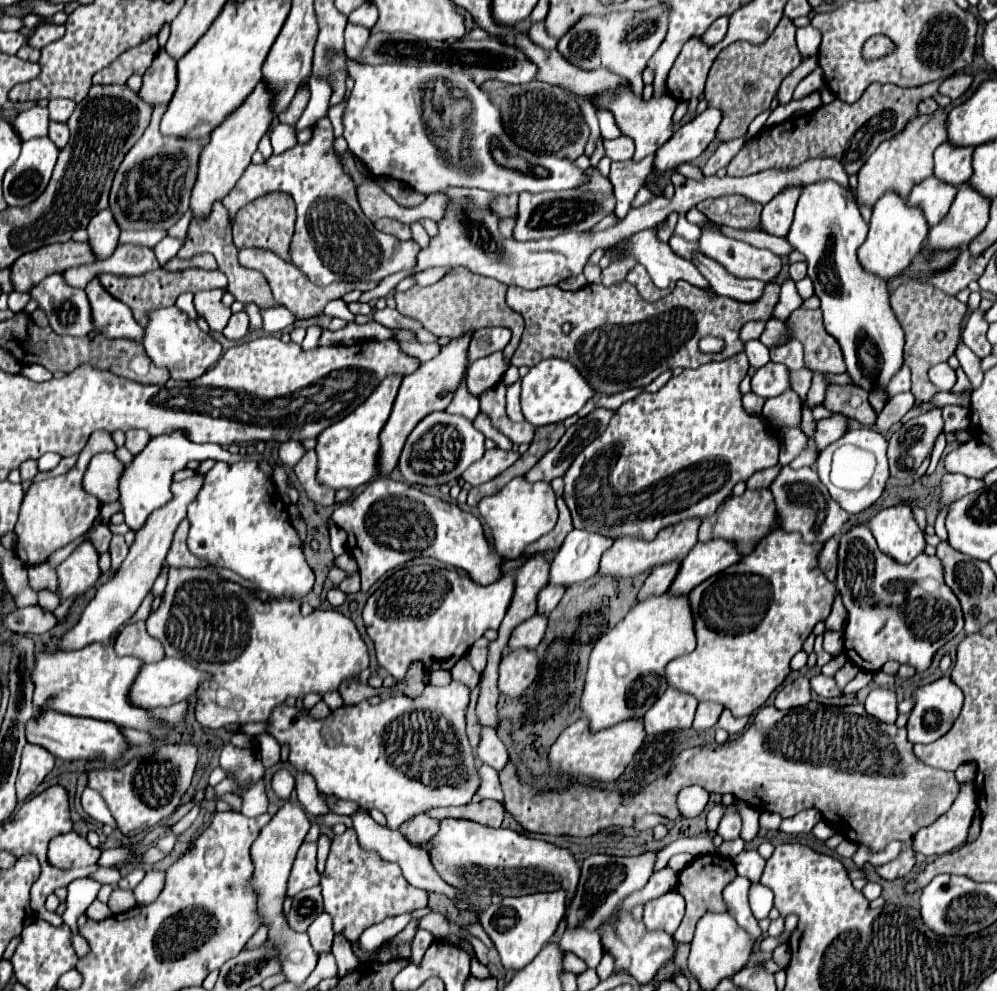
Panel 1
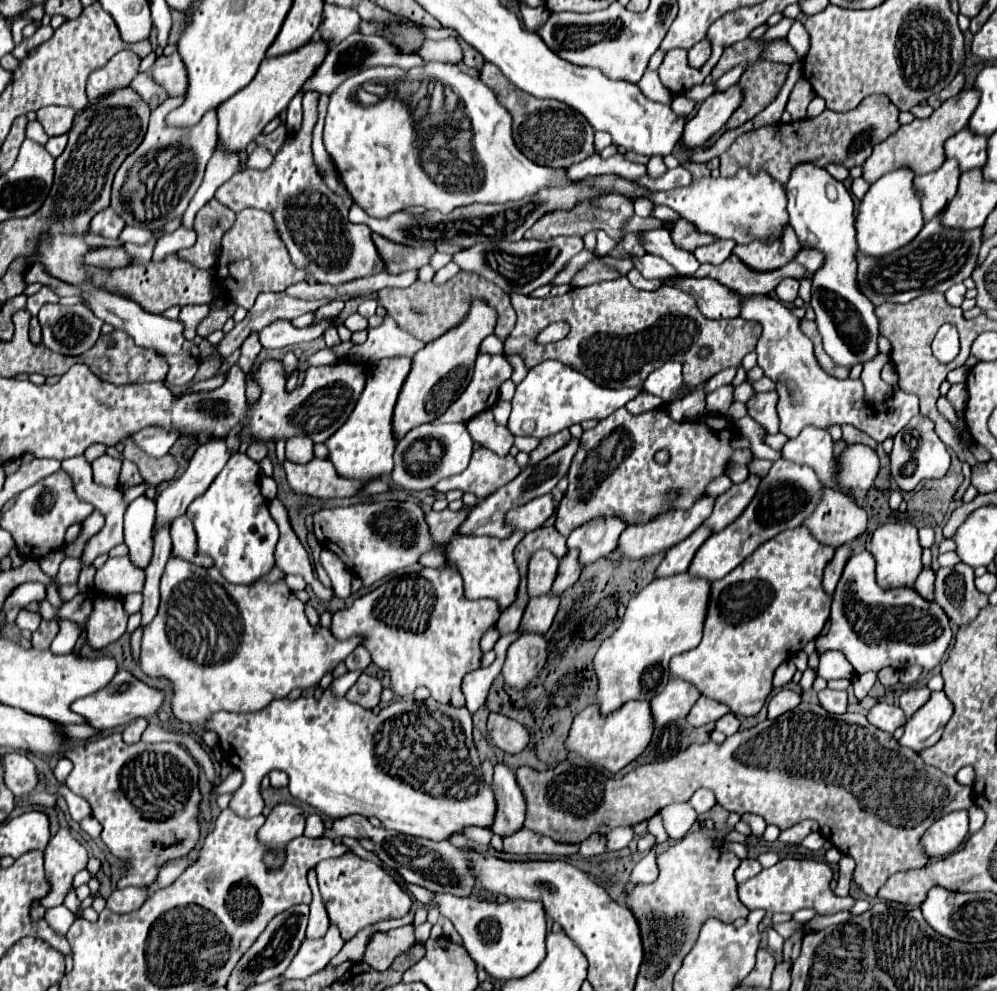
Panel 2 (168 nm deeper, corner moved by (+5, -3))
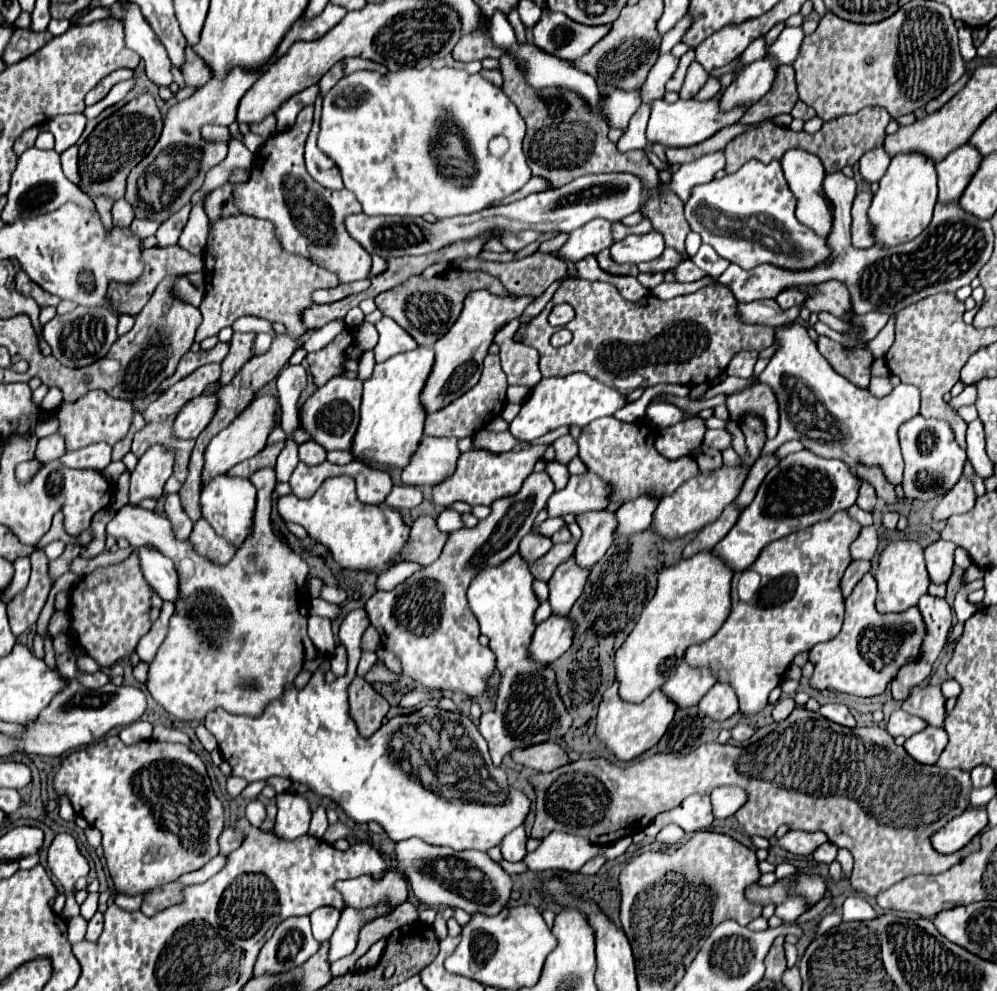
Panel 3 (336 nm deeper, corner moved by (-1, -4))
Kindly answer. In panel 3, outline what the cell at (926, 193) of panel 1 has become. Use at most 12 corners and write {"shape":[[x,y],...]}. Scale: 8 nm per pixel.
{"shape":[[961,145],[935,165],[939,203],[959,201],[981,153]]}

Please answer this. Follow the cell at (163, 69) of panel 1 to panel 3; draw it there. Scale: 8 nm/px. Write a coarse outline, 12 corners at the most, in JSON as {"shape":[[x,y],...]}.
{"shape":[[185,47],[181,75],[187,87],[201,87],[211,79],[209,67]]}

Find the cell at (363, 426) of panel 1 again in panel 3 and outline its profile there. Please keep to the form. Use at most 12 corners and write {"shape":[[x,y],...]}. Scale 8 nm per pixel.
{"shape":[[433,349],[363,381],[351,455],[403,469],[423,437]]}

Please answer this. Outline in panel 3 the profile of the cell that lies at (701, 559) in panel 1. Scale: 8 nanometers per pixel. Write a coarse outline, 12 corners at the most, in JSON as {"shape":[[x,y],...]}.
{"shape":[[791,453],[713,555],[745,571],[771,541],[851,507],[843,461]]}

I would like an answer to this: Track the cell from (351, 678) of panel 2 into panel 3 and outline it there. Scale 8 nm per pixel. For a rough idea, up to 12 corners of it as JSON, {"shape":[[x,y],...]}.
{"shape":[[371,651],[361,655],[357,677],[365,677],[375,665],[377,655]]}

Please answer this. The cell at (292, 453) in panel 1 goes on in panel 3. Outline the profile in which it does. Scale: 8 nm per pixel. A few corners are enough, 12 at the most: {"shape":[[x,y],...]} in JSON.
{"shape":[[315,441],[299,445],[299,461],[323,463],[327,451]]}

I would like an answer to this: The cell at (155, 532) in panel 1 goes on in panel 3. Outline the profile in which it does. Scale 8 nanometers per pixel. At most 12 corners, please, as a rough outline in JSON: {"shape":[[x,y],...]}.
{"shape":[[257,397],[205,449],[203,485],[257,455],[277,401]]}

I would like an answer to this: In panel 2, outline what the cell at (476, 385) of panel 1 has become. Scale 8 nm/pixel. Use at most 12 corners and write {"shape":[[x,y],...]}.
{"shape":[[479,354],[467,390],[433,422],[467,422],[511,378],[503,354]]}

